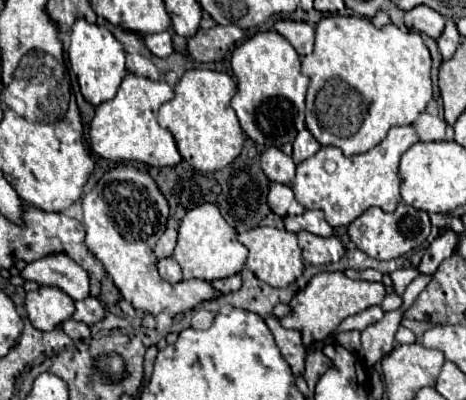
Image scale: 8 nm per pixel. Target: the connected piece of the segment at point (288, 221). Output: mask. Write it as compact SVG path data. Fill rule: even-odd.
M305 211L303 215L295 215L295 217L285 217L285 227L291 233L299 233L299 231L309 231L313 235L319 237L331 237L333 235L333 227L325 221L325 213L323 211Z

